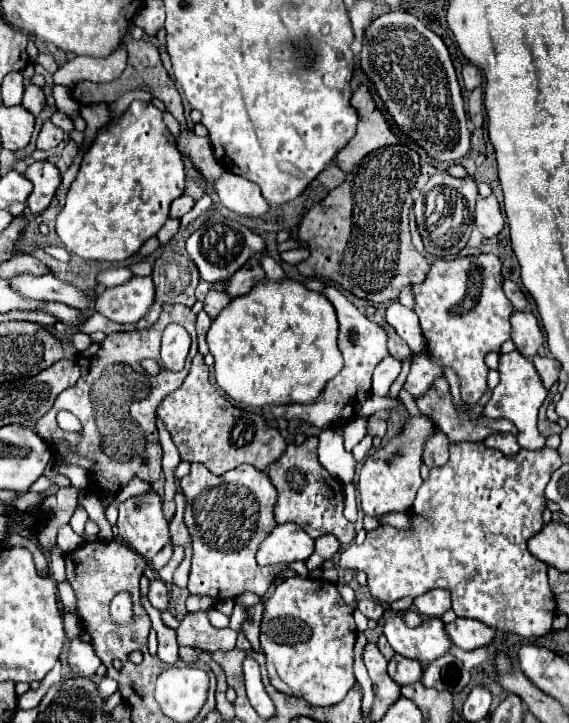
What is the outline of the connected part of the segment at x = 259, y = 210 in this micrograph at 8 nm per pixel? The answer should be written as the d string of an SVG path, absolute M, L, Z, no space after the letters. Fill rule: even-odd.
M227 170L223 172L223 176L214 180L213 187L219 200L223 202L223 206L227 206L229 210L233 210L237 214L261 216L269 208L269 204L261 196L259 186L255 186L253 182L237 176L237 174L231 174Z

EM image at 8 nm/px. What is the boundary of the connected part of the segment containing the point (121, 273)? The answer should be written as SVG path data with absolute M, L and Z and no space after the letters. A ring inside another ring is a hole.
M109 268L109 270L103 270L97 274L97 284L103 284L103 286L119 286L123 282L127 282L131 278L131 270L127 268Z

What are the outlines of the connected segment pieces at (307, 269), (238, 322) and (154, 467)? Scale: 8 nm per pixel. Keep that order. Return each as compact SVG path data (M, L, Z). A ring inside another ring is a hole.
M395 144L395 146L385 146L385 148L379 148L379 150L373 150L371 154L367 154L367 156L347 174L347 178L345 178L345 182L343 182L341 186L333 188L319 204L315 204L315 206L313 206L311 210L307 210L307 214L303 216L301 226L299 226L299 238L309 244L309 252L311 252L311 254L309 254L307 260L303 260L303 262L297 264L299 274L301 274L301 276L309 276L309 278L313 278L313 274L315 274L315 278L331 280L331 282L335 282L335 284L341 284L341 286L343 286L345 290L349 290L353 296L363 298L363 300L369 300L369 302L393 302L393 300L397 300L397 296L399 296L399 292L401 292L403 286L423 282L425 276L427 276L427 272L429 272L429 262L425 260L425 256L421 256L421 254L413 248L413 244L411 244L411 234L409 234L409 218L407 218L407 216L409 216L409 210L411 210L411 188L413 188L413 184L415 184L417 174L419 174L419 154L417 154L417 150L413 150L413 148L411 148L411 152L403 152L403 150L401 150L401 144Z
M263 280L251 290L251 294L233 298L211 322L207 344L215 358L215 380L219 388L235 402L253 408L263 408L267 404L315 402L325 384L343 368L343 358L337 348L335 308L321 292L311 292L295 280Z
M167 304L153 326L145 330L113 332L101 344L91 344L85 352L79 352L77 364L81 368L81 378L75 382L75 386L63 390L55 398L53 408L35 422L35 432L45 438L51 448L55 448L57 440L65 438L71 446L77 448L79 454L95 460L95 466L89 472L89 492L93 494L115 494L131 478L143 478L151 484L159 480L163 450L155 428L155 410L167 394L183 384L191 358L187 358L181 372L171 372L169 368L161 366L159 376L147 376L139 366L139 360L159 360L161 334L163 328L171 322L181 324L191 336L195 336L195 314L191 308L183 304ZM60 410L68 410L79 418L79 432L63 432L57 426L55 418Z

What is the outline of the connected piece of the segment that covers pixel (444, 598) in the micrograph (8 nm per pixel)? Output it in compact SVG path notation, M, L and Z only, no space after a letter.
M437 588L437 590L429 590L427 594L421 594L413 600L413 604L417 606L417 612L421 616L429 616L429 618L439 618L443 616L443 612L447 612L451 608L451 598L449 598L449 590Z

